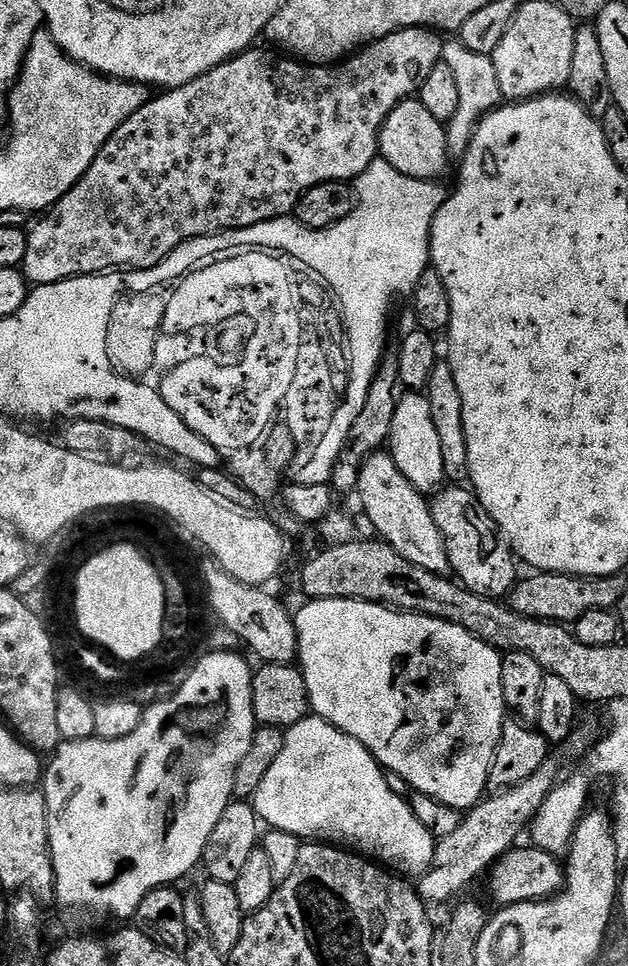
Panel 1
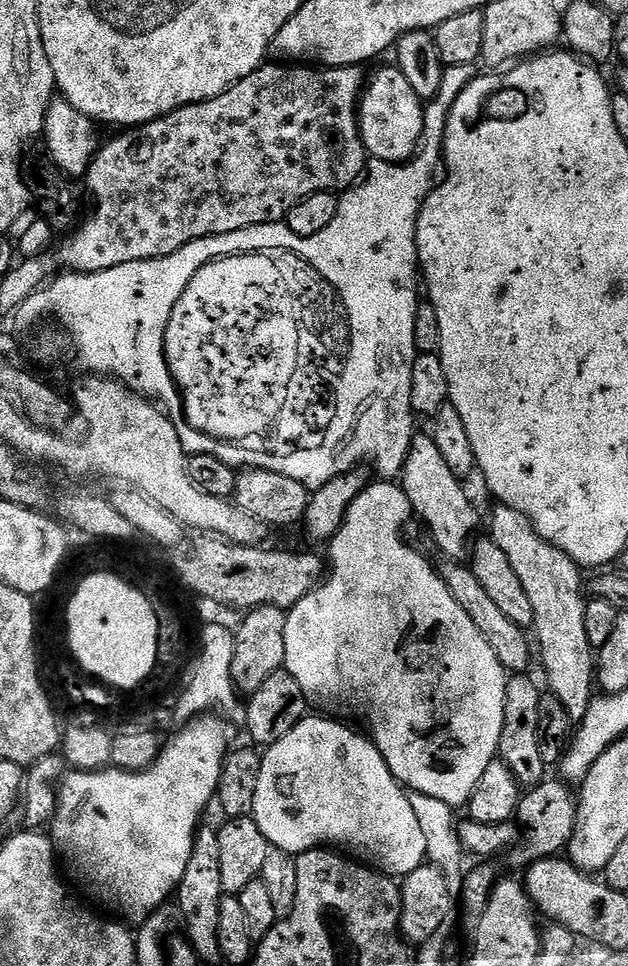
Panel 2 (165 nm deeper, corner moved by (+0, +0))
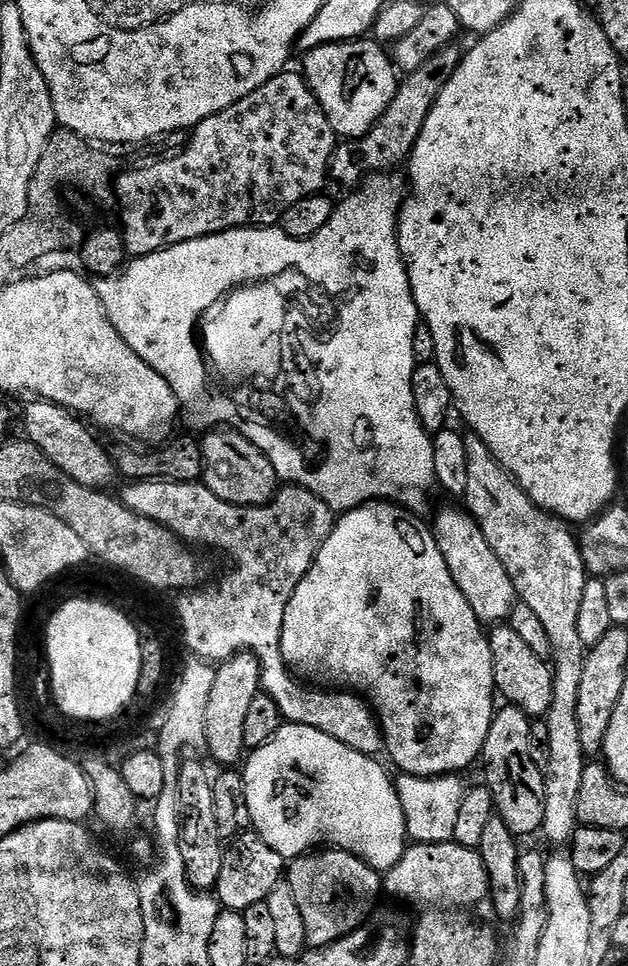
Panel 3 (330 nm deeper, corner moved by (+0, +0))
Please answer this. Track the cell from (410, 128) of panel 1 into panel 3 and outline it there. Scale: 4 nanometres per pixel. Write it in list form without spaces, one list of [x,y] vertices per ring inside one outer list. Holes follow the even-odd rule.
[[[372,38],[318,46],[303,57],[302,75],[315,93],[337,137],[359,140],[382,118],[398,87],[398,69],[385,45]]]

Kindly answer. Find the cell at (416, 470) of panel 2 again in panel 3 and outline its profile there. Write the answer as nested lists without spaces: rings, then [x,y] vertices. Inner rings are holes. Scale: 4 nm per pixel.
[[[463,507],[444,508],[436,516],[434,531],[438,542],[438,550],[442,550],[442,558],[446,558],[450,578],[454,578],[458,590],[462,590],[462,594],[466,594],[466,602],[470,602],[470,610],[474,610],[474,614],[481,624],[495,626],[507,621],[513,606],[518,602],[518,597],[514,586],[510,582],[510,574],[506,574],[506,566],[502,566],[502,562],[498,562],[498,554],[494,554],[494,550],[490,550],[490,542],[486,542],[486,534],[482,534],[475,518]]]

